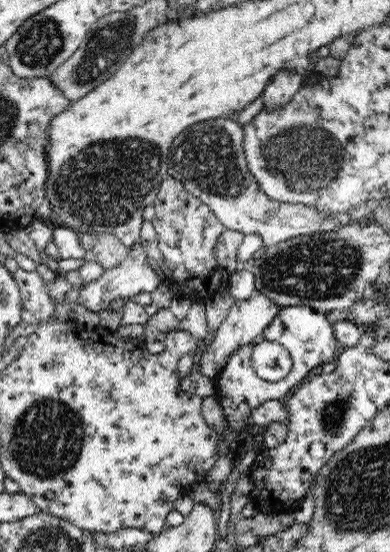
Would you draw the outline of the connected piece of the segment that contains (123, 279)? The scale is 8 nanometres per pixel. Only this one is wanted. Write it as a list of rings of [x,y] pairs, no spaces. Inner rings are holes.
[[[143,241],[137,242],[133,247],[129,248],[124,263],[121,268],[116,268],[112,272],[107,271],[106,273],[91,282],[86,284],[80,292],[80,304],[91,310],[91,312],[99,312],[99,310],[109,309],[111,302],[115,298],[127,299],[129,296],[134,296],[140,292],[153,292],[155,288],[158,288],[159,281],[156,273],[153,271],[151,264],[149,264],[149,258],[146,253],[145,245]]]

